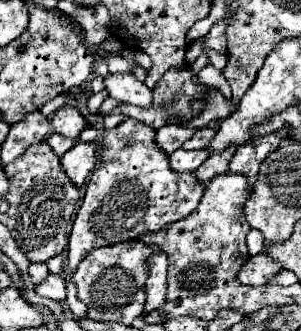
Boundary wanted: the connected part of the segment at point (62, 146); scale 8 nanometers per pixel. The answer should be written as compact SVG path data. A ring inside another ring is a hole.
M54 133L54 135L48 139L48 145L50 145L52 151L60 157L60 155L64 155L70 147L74 147L76 141L78 141L78 139L68 139L68 137L60 135L60 133Z

